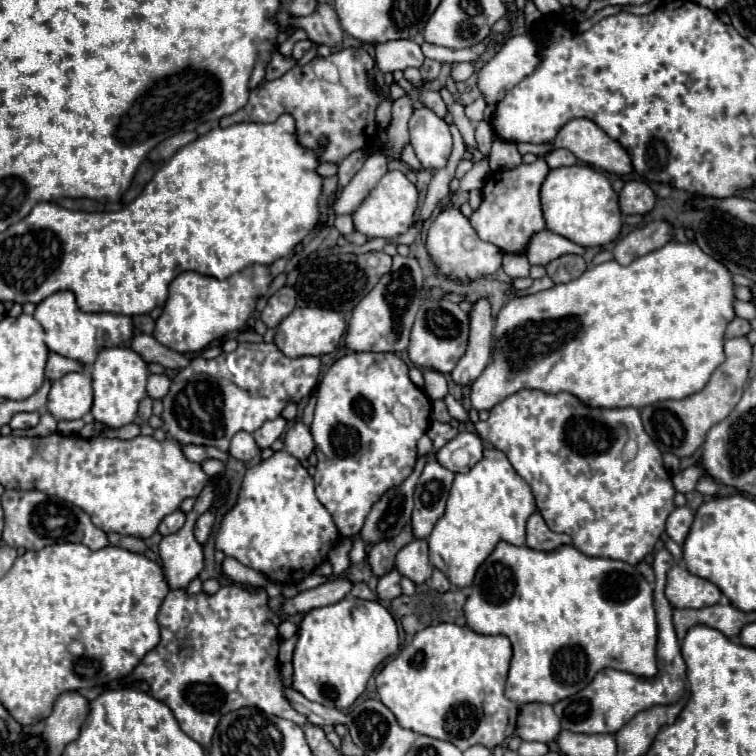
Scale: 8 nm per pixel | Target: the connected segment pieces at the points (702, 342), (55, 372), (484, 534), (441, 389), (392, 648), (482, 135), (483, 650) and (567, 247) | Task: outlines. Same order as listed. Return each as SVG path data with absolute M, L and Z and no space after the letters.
M668 242L666 246L654 250L646 256L636 258L628 266L620 266L616 260L610 260L610 262L588 268L576 280L556 284L544 292L528 294L522 298L512 298L498 312L498 316L494 320L494 340L492 340L490 364L484 368L480 378L476 378L468 384L472 408L476 408L478 412L492 410L492 406L496 406L496 402L502 402L504 398L508 398L508 394L516 394L516 390L522 390L522 388L536 388L536 390L544 390L550 394L570 392L570 394L576 394L576 398L580 398L580 402L584 402L586 406L600 406L600 408L624 408L624 406L644 408L644 406L650 406L652 402L680 400L690 394L696 394L706 386L706 382L712 376L712 372L716 370L716 366L724 362L724 352L722 352L724 330L726 330L728 322L736 316L734 308L732 308L732 302L734 302L732 288L734 288L734 282L732 282L730 272L720 262L716 262L712 256L704 254L694 242L686 242L686 244L684 242Z
M52 352L50 358L48 358L48 364L46 364L46 380L54 382L54 380L62 378L68 372L82 372L82 370L84 370L84 366L80 362L64 358L64 356Z
M492 448L484 450L484 458L466 474L456 474L444 516L436 522L428 546L430 562L444 570L458 588L470 586L478 566L492 554L500 540L514 546L526 542L526 520L536 512L536 502L530 486L516 474L506 454Z
M426 370L424 380L426 380L426 394L430 400L442 400L448 394L448 384L444 374L436 370Z
M348 596L332 606L314 608L298 624L292 688L312 702L346 710L366 690L376 666L396 654L398 646L396 622L378 602Z
M476 128L476 140L478 140L478 150L488 156L490 154L490 146L492 146L492 134L490 128Z
M456 624L428 626L418 632L414 640L376 674L378 696L382 704L396 716L398 724L416 734L428 734L430 738L452 742L460 750L466 750L474 744L482 744L492 750L506 738L506 732L508 736L514 732L518 716L518 704L504 698L504 682L510 668L510 658L512 646L506 636L484 636L472 632L468 626L462 628Z
M542 230L530 240L524 254L528 256L530 264L546 266L548 262L552 262L564 254L584 254L584 252L586 252L584 246L580 246L560 234L554 234L550 230Z

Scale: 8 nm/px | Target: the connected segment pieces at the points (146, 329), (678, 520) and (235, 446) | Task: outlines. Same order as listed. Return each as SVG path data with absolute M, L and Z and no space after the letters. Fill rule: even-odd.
M144 314L144 316L134 316L132 320L134 320L134 328L136 328L136 332L152 334L152 330L154 330L154 320L152 320L148 314Z
M686 506L682 508L674 508L674 512L668 516L668 522L666 522L666 534L676 542L676 544L682 544L688 530L690 530L690 524L694 520L694 512Z
M238 432L238 434L232 438L232 442L230 442L228 454L234 456L234 458L238 458L238 460L242 460L242 462L248 462L248 460L252 460L256 454L260 454L260 448L256 446L252 434L248 434L248 432Z

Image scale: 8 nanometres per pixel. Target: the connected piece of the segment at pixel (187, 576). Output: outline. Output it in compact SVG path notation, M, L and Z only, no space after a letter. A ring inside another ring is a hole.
M208 484L200 496L196 498L196 508L186 516L186 524L176 532L168 534L160 542L160 558L166 574L166 582L172 590L186 588L190 580L194 580L204 568L204 552L202 546L194 538L194 524L198 516L204 512L200 506L210 506L214 498L214 490Z

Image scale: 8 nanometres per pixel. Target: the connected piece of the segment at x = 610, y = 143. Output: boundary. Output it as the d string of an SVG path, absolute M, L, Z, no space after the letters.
M576 118L568 124L564 124L554 142L546 142L546 144L524 144L524 142L516 142L516 148L520 150L520 154L526 154L526 152L532 152L536 156L542 156L542 154L548 154L550 150L554 148L568 148L578 160L594 166L594 168L600 168L600 170L606 170L606 172L614 172L614 174L630 174L632 172L632 162L630 162L630 156L626 154L626 150L616 142L612 140L602 128L598 128L592 120L588 118Z

